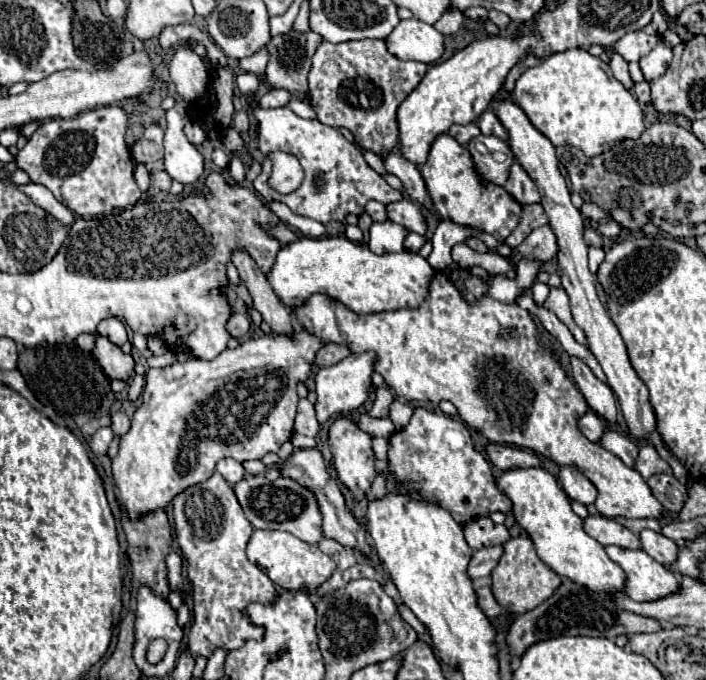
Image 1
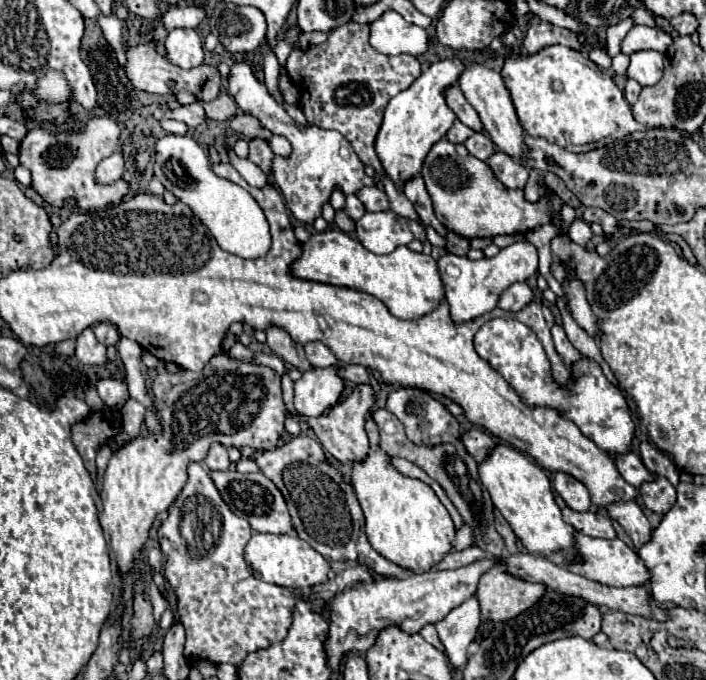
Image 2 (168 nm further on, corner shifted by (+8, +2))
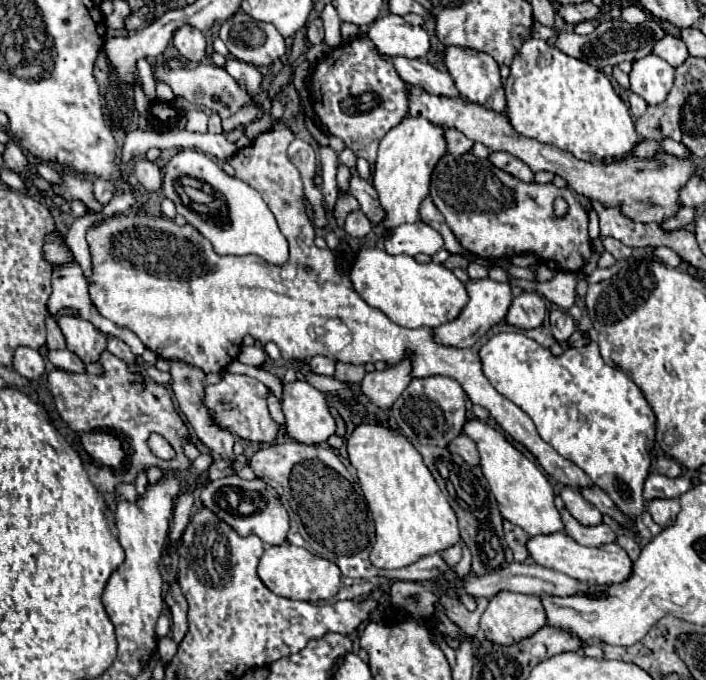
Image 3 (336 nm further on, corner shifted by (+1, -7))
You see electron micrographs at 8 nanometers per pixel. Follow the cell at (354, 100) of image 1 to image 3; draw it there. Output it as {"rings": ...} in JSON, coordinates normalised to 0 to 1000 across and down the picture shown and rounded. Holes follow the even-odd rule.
{"rings":[[[507,53],[484,62],[445,97],[439,147],[462,194],[482,203],[507,232],[530,244],[535,209],[578,168],[578,124],[561,109],[555,91],[535,79],[521,53]]]}

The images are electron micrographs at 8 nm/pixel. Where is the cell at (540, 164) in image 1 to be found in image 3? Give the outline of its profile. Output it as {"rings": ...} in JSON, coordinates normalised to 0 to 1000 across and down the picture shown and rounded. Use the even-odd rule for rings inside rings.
{"rings":[[[637,68],[632,71],[632,100],[637,106],[637,112],[643,115],[643,124],[649,129],[649,135],[663,144],[666,150],[674,150],[680,156],[691,156],[691,162],[703,162],[705,168],[717,168],[720,150],[717,150],[717,138],[714,138],[714,126],[708,118],[708,106],[705,106],[705,94],[697,82],[683,79],[683,76],[671,76],[663,71],[649,71],[649,68]]]}

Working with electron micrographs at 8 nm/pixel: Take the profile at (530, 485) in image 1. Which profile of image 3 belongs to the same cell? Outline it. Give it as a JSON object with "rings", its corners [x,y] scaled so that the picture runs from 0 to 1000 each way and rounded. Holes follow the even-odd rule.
{"rings":[[[674,615],[663,618],[657,624],[657,638],[663,638],[677,656],[680,688],[686,694],[686,703],[688,703],[691,715],[694,715],[694,724],[700,726],[700,732],[705,738],[708,756],[720,768],[737,774],[751,791],[799,779],[793,753],[785,744],[785,721],[782,721],[779,709],[773,706],[771,694],[751,674],[745,674],[739,665],[734,665],[714,644],[711,635],[705,635],[703,629],[691,626],[691,624],[686,624]]]}

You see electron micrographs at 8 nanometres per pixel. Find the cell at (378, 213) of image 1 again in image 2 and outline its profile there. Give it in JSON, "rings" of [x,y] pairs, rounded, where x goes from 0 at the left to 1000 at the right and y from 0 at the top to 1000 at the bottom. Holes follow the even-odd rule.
{"rings":[[[492,287],[492,301],[489,301],[489,313],[500,322],[500,325],[506,325],[506,322],[511,322],[514,316],[517,316],[517,304],[514,304],[514,299],[503,290],[503,287]]]}

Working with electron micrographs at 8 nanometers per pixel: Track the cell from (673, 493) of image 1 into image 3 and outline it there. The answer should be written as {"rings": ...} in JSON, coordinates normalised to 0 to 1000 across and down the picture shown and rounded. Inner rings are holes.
{"rings":[[[924,735],[924,738],[918,738],[918,753],[932,774],[943,776],[943,774],[955,771],[955,765],[963,753],[963,741],[960,741],[960,735]]]}

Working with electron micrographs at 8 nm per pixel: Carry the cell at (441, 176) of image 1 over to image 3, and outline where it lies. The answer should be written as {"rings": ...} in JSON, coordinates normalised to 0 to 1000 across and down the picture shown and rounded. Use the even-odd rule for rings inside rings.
{"rings":[[[669,224],[652,232],[637,226],[623,232],[612,253],[609,288],[629,315],[646,353],[677,376],[722,379],[728,374],[754,371],[785,397],[822,397],[839,371],[833,315],[807,276],[737,268],[703,247],[694,235],[674,232]],[[790,288],[796,288],[807,306],[799,321],[788,321],[782,309],[782,297]]]}

